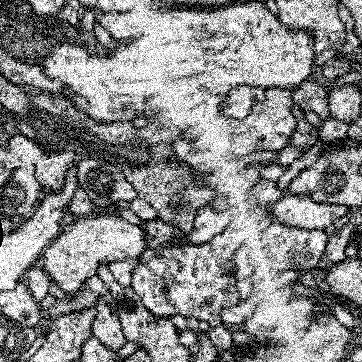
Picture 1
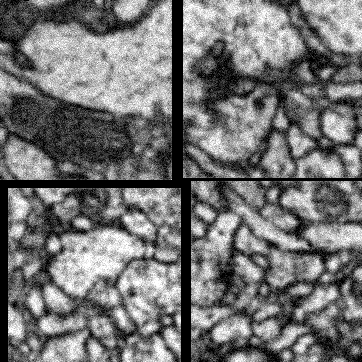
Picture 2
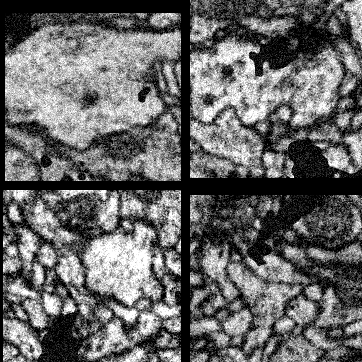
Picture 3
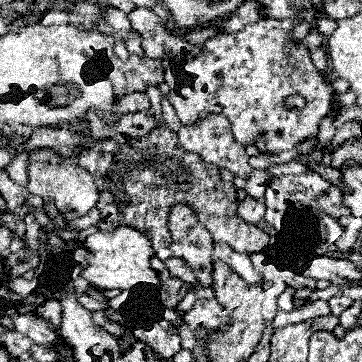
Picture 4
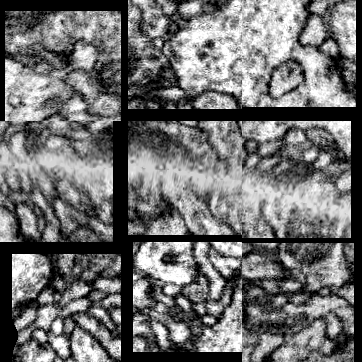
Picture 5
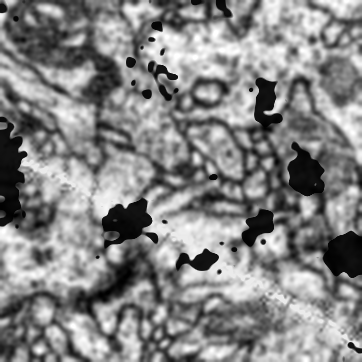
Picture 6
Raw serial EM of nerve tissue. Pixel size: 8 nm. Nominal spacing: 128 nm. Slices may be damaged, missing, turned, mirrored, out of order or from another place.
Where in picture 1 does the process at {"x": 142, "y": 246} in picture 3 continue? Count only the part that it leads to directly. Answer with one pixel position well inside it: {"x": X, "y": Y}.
{"x": 105, "y": 238}

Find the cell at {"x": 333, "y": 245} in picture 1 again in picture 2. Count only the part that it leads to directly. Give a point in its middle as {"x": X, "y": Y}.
{"x": 324, "y": 295}

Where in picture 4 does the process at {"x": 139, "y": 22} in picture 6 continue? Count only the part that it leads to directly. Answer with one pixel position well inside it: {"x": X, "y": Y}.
{"x": 160, "y": 45}

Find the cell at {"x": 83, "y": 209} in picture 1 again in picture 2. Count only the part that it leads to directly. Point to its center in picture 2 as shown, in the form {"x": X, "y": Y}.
{"x": 69, "y": 210}

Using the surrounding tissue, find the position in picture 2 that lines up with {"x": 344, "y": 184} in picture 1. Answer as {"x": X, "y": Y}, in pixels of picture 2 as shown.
{"x": 343, "y": 200}

